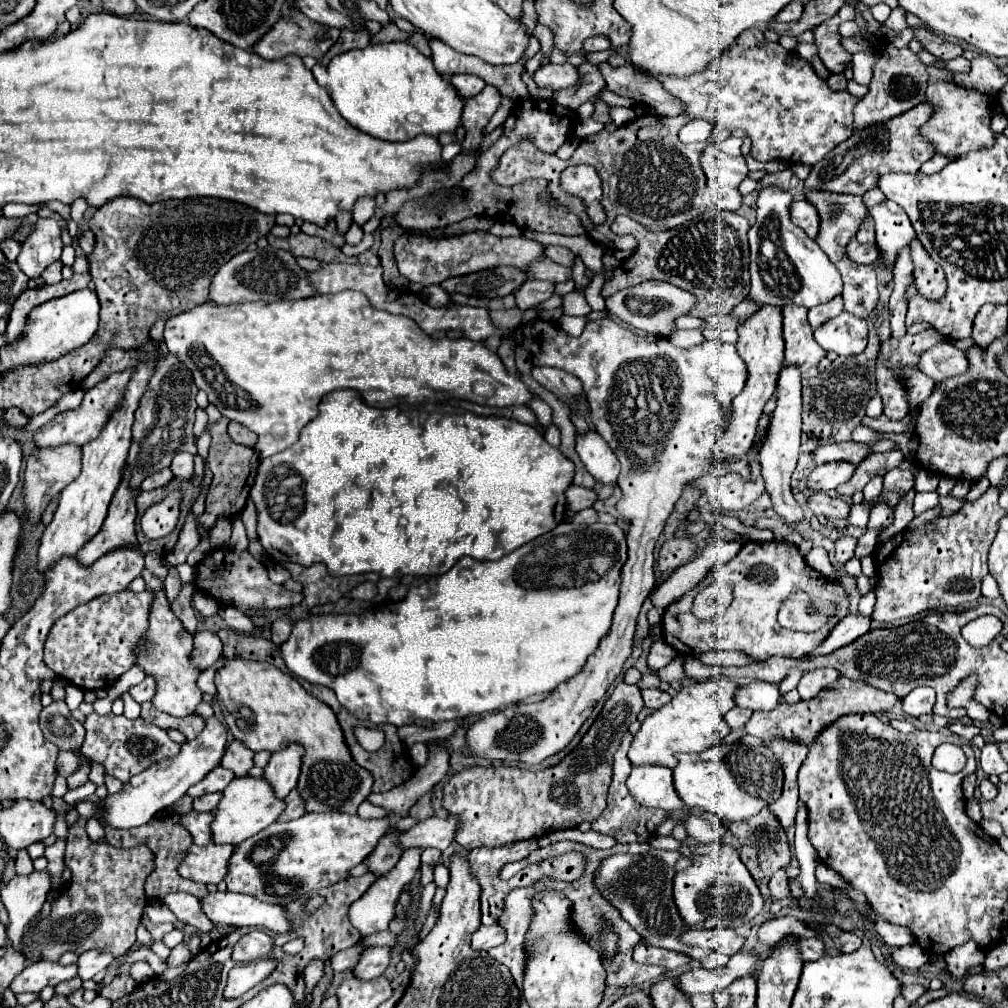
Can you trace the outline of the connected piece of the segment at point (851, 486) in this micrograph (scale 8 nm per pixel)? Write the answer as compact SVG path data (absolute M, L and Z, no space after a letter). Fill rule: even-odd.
M888 451L888 453L878 453L878 455L868 455L858 467L856 473L846 481L844 485L838 485L836 491L840 495L852 495L856 491L862 491L864 485L874 477L874 475L884 475L888 469L894 469L902 463L904 455L902 451Z

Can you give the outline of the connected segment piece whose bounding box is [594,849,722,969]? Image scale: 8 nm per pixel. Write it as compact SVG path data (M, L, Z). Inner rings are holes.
M650 849L644 855L630 855L630 853L616 853L610 855L600 863L600 867L594 873L594 885L600 889L604 899L612 903L624 921L628 921L638 935L654 947L670 949L688 955L690 959L696 959L702 963L704 969L720 967L720 957L714 951L688 947L680 941L680 933L684 933L686 925L674 905L672 897L672 879L674 879L674 865L678 861L678 851L662 851L662 849Z

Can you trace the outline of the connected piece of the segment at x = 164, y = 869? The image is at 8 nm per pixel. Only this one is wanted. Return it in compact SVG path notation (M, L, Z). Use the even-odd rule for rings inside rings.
M168 815L164 819L152 819L146 825L134 827L134 829L110 829L110 827L104 827L104 829L106 829L108 843L112 847L128 849L132 845L144 845L146 843L148 849L152 849L152 853L156 857L156 869L148 875L148 881L146 881L146 897L148 899L162 899L166 893L174 893L174 891L184 891L184 893L190 893L190 895L194 895L198 899L202 899L208 893L206 885L182 879L178 875L178 871L176 871L180 861L182 861L182 857L184 857L184 853L186 853L186 849L192 845L192 837L182 827L178 815Z

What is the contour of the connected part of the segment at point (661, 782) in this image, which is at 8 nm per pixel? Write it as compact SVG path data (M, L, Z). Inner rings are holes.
M646 765L632 769L628 781L630 795L644 807L652 809L664 809L670 811L682 811L688 815L702 815L702 809L692 809L684 805L672 785L672 769L660 767L660 765Z

